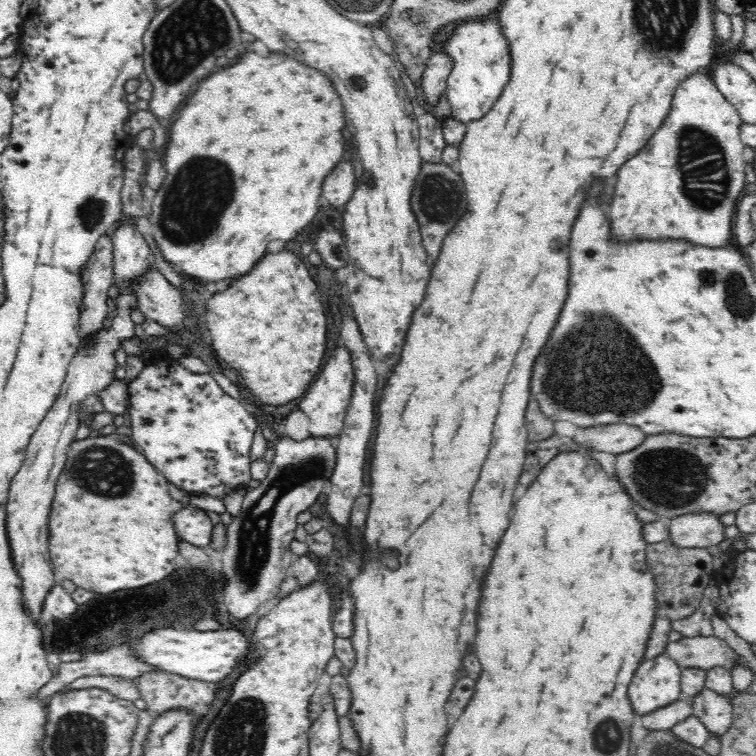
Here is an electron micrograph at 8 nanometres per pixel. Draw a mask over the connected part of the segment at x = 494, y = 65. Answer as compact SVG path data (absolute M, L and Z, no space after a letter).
M496 14L488 17L462 23L446 46L445 52L453 57L453 68L448 76L445 94L452 105L452 118L463 123L484 118L494 108L511 77L508 41L504 39Z

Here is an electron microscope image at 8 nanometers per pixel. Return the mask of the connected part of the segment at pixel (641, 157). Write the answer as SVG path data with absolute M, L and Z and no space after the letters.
M693 73L676 88L671 109L660 130L641 152L618 171L613 198L606 210L614 242L636 240L686 240L704 248L724 248L732 240L734 208L746 191L746 162L740 128L743 120L736 107L716 89L711 78Z

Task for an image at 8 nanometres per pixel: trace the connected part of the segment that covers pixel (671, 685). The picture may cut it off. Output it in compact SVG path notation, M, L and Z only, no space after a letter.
M664 652L658 656L652 658L645 658L636 670L630 684L630 698L632 698L632 704L634 704L634 710L636 713L645 715L650 712L654 712L660 708L676 702L683 698L682 689L680 688L680 682L682 682L682 669L680 665L672 659L668 653Z

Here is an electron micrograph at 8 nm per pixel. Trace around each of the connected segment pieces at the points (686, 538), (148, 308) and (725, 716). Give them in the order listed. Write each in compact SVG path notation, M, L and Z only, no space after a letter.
M690 513L670 520L670 540L683 547L716 549L727 540L721 516L712 513Z
M154 265L146 276L134 284L139 296L139 310L148 319L163 326L167 332L178 334L184 328L184 312L182 311L183 295L179 288L173 287L154 270Z
M704 688L690 702L693 714L704 723L710 734L721 737L728 732L733 719L732 699L722 698L712 690Z

